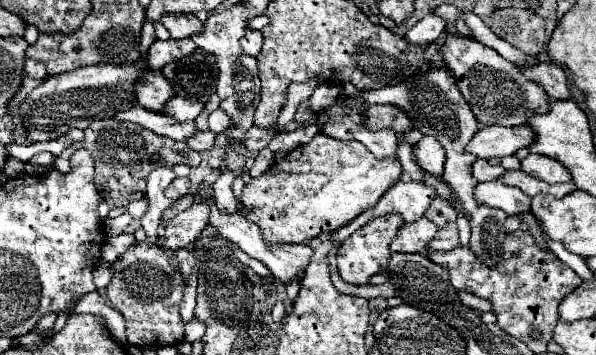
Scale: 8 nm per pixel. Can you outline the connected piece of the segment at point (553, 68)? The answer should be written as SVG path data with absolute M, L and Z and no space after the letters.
M540 62L540 66L534 66L534 68L520 68L522 74L526 78L532 78L536 80L538 84L544 86L546 94L552 98L552 100L568 100L572 94L570 94L570 88L568 88L568 80L566 80L566 72L560 64L554 64L554 62Z

